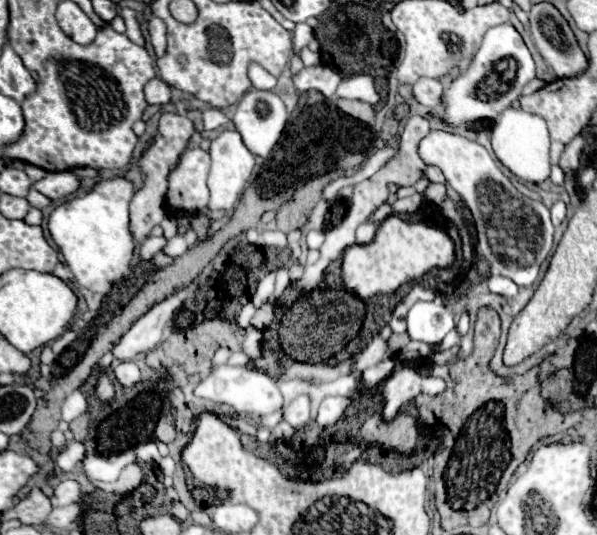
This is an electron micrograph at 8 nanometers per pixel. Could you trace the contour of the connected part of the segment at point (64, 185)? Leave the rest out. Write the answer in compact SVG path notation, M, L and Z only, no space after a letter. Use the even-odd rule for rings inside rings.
M62 171L62 173L48 173L44 179L40 179L38 183L34 183L34 187L50 197L50 199L62 199L68 197L70 193L74 193L80 187L80 177L76 177L70 171Z

